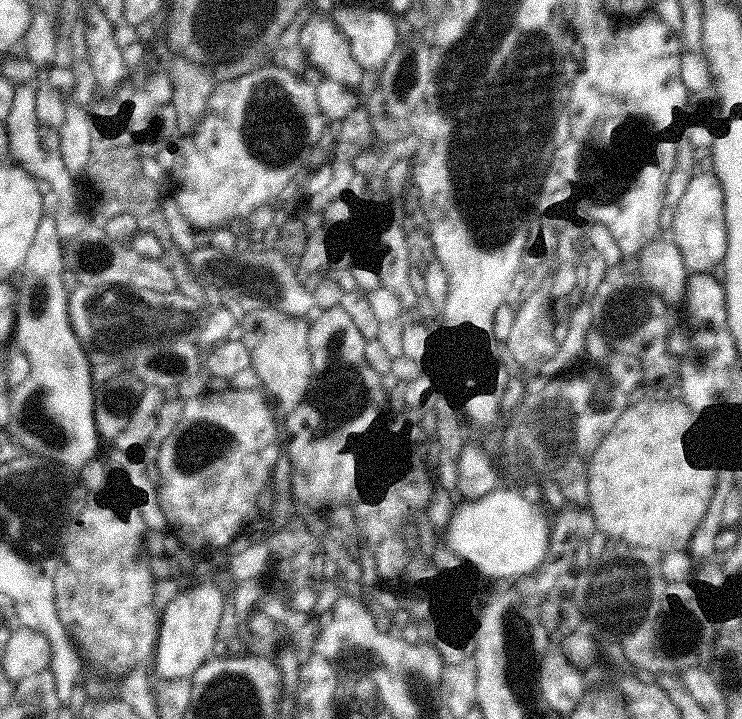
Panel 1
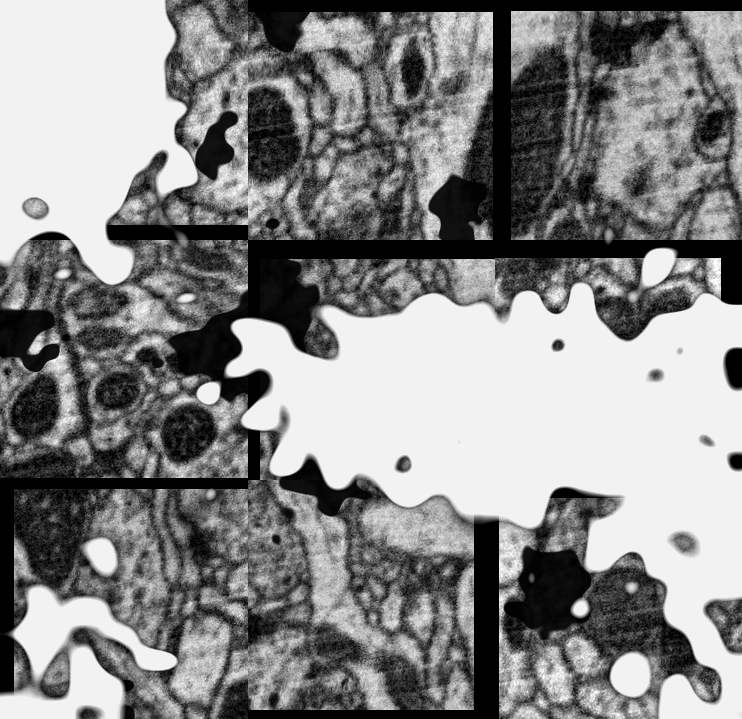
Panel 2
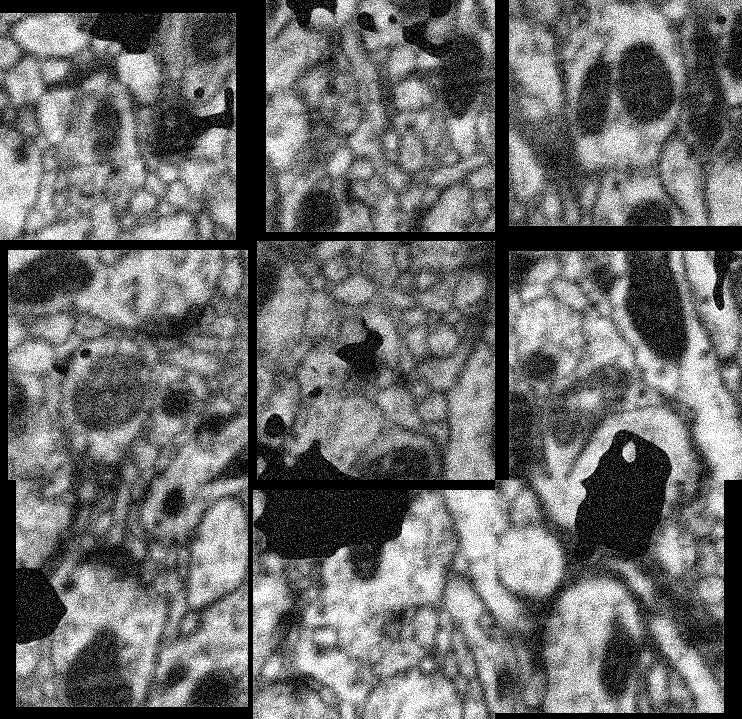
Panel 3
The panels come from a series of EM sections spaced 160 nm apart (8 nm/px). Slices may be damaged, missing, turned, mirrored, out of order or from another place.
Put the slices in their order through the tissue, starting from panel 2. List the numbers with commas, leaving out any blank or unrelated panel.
2, 1, 3

